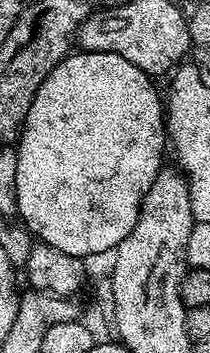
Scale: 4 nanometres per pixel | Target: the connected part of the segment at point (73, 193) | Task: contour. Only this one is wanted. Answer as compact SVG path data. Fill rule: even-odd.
M72 52L68 57L62 59L57 66L50 72L50 76L46 76L46 80L42 84L42 88L38 88L38 92L34 96L34 104L30 104L30 112L24 121L24 129L20 135L18 143L18 153L16 159L18 160L18 168L16 169L16 208L18 211L18 218L21 218L30 229L37 235L35 236L39 241L52 245L59 250L66 250L69 252L85 252L84 250L108 250L108 252L115 251L117 245L123 240L126 234L132 231L132 226L138 220L138 212L142 200L146 196L146 192L150 192L150 184L154 184L154 180L158 176L159 167L165 165L166 158L164 158L164 142L166 146L166 110L163 105L156 106L156 99L161 99L160 94L156 91L155 81L150 80L146 72L142 72L138 67L132 66L130 60L122 60L122 56L114 56L114 52Z

